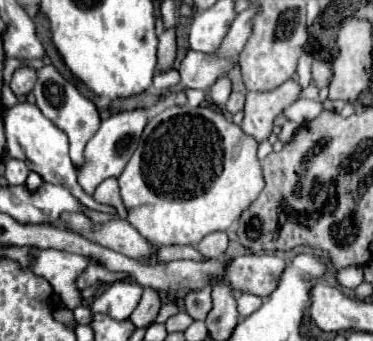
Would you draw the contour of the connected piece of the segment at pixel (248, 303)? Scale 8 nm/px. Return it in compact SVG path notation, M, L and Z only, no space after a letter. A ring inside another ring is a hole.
M244 293L244 295L238 299L238 313L240 313L240 317L244 319L244 317L252 315L260 305L262 305L262 299L260 299L260 297Z

